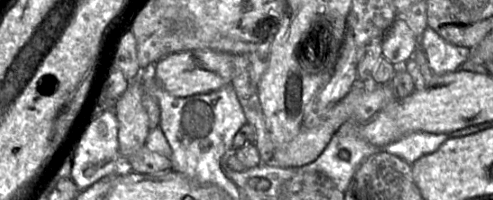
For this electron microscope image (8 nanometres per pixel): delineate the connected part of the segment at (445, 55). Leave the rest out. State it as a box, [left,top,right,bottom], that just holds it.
[420,26,472,76]

